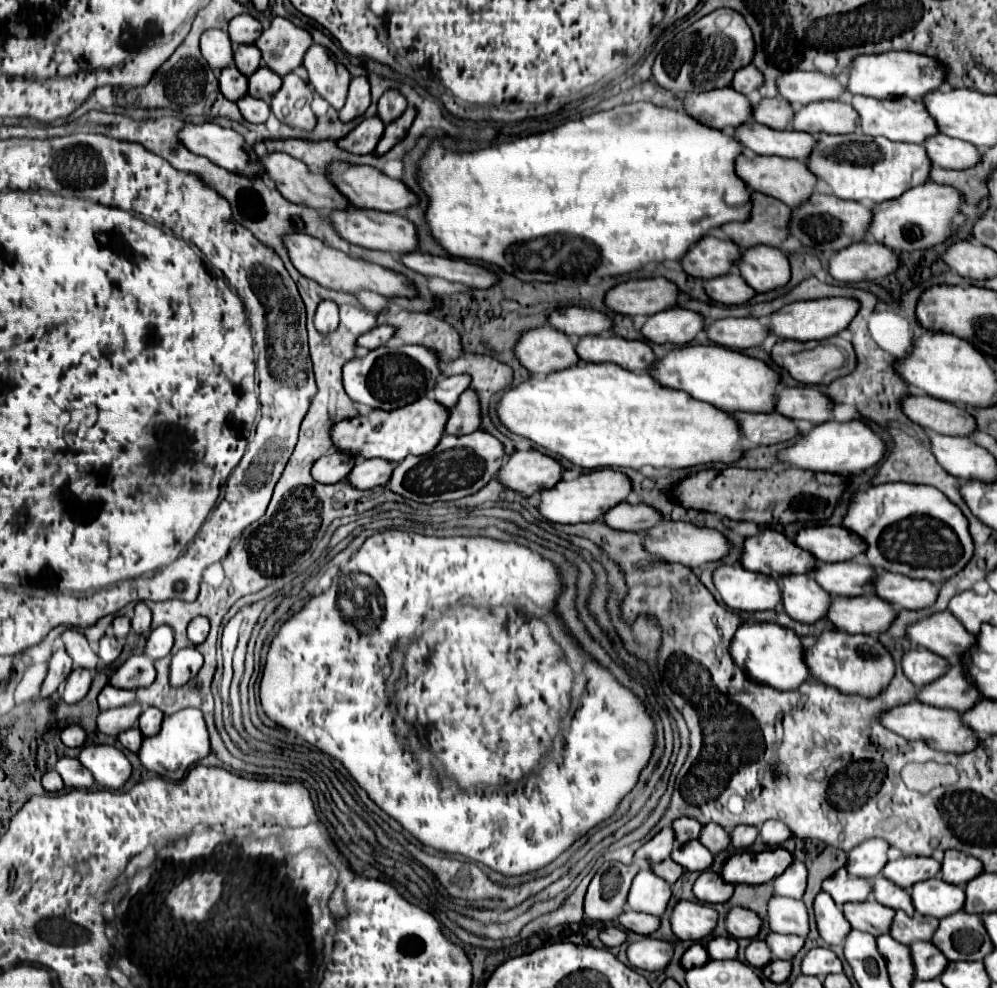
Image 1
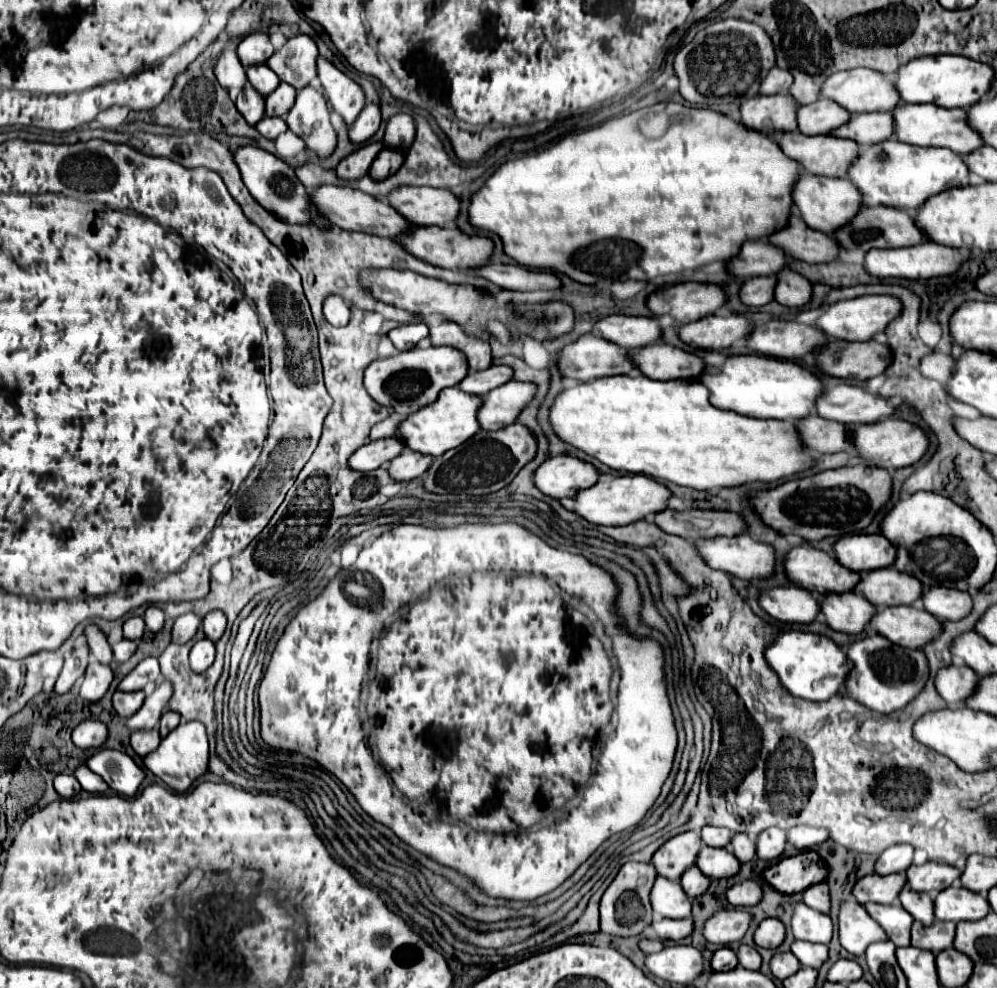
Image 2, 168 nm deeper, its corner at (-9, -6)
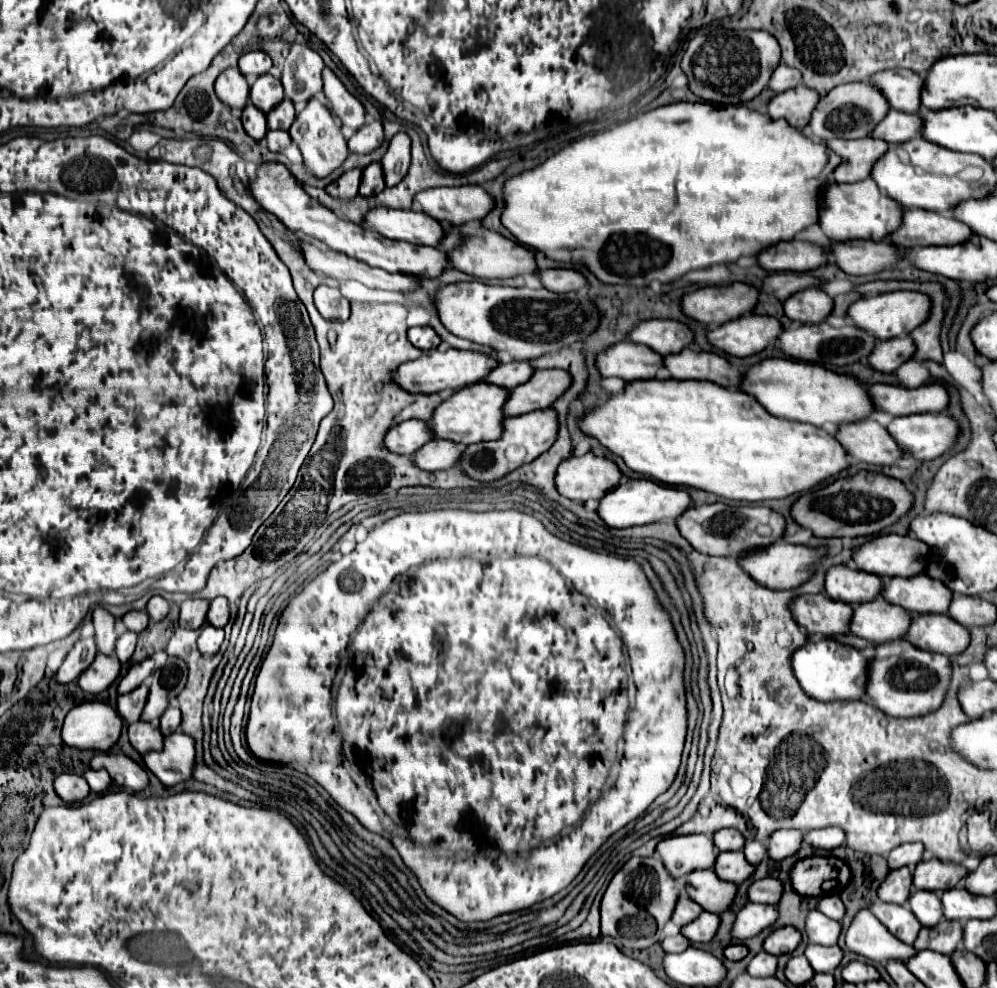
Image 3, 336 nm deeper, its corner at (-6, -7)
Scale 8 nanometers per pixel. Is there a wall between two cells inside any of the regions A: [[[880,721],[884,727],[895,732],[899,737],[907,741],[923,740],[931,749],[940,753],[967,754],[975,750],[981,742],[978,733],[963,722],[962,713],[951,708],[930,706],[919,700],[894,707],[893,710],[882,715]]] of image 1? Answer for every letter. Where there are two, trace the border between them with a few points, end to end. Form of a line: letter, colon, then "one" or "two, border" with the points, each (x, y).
A: one

